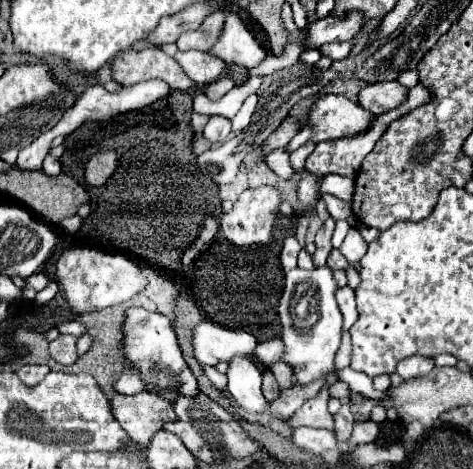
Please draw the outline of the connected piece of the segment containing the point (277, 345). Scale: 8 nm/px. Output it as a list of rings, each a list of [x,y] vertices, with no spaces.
[[[280,340],[262,342],[262,344],[258,346],[258,350],[254,352],[254,356],[256,356],[258,362],[264,366],[264,370],[272,374],[270,366],[272,366],[274,362],[280,362],[282,356],[284,356],[284,342],[280,342]]]

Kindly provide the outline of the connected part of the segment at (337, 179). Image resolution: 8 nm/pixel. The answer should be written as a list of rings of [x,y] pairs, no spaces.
[[[328,174],[322,180],[322,192],[328,192],[344,202],[352,202],[352,192],[354,192],[354,178],[344,178],[336,174]]]

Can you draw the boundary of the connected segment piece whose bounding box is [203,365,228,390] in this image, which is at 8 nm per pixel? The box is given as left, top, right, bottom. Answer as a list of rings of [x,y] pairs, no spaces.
[[[205,365],[203,367],[204,373],[210,380],[212,380],[212,384],[220,390],[224,390],[228,384],[228,379],[226,374],[219,373],[215,367]]]

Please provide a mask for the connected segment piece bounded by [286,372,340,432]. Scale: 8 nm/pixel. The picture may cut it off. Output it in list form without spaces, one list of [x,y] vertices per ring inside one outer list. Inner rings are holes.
[[[330,372],[328,374],[328,384],[322,386],[322,390],[314,398],[306,400],[296,410],[296,414],[290,420],[286,420],[286,426],[290,426],[290,428],[312,426],[312,428],[326,428],[326,430],[334,432],[334,420],[332,420],[332,414],[328,412],[328,398],[330,398],[328,390],[338,378],[340,378],[338,372]]]

